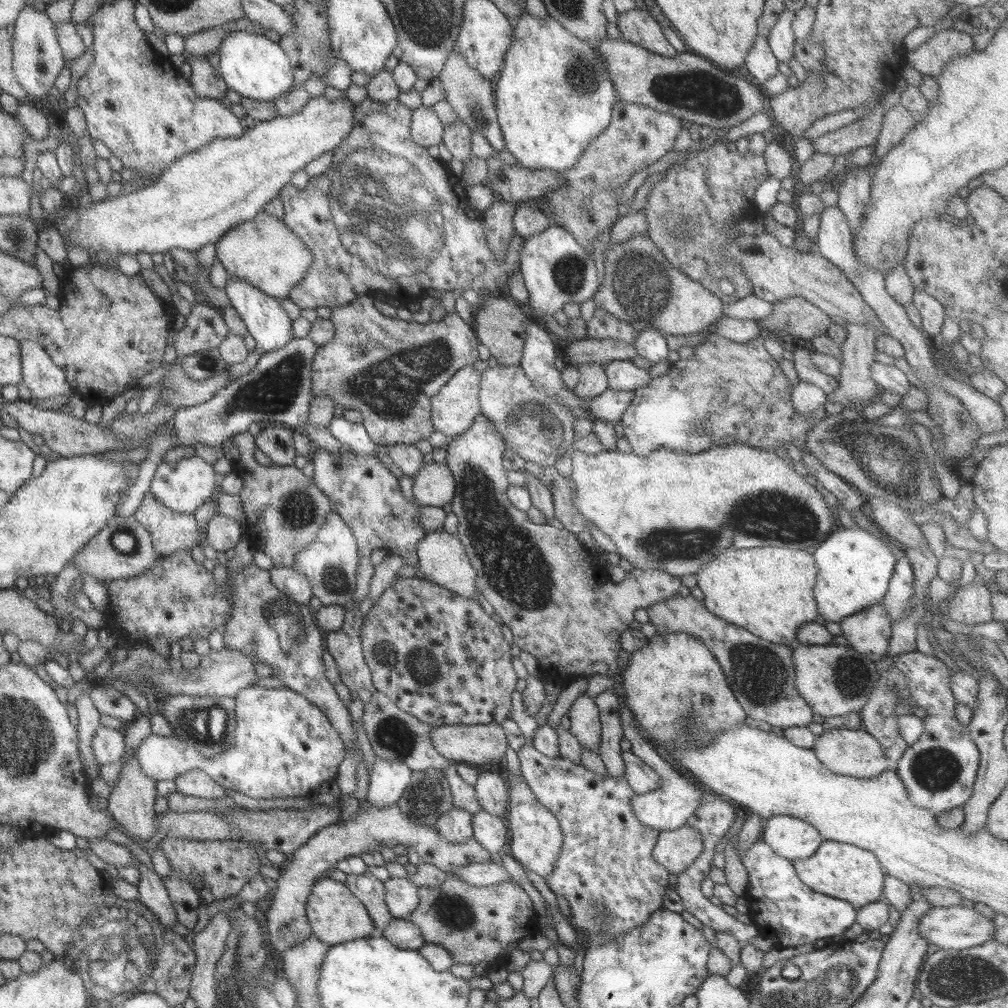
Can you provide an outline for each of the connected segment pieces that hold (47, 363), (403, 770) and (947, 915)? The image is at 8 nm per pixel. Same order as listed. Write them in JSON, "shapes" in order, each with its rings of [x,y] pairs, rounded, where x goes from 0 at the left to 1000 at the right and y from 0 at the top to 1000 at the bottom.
{"shapes":[[[[30,336],[19,337],[19,342],[23,379],[33,395],[46,397],[66,393],[69,398],[75,388],[67,381],[63,367],[53,360],[43,343]]],[[[373,750],[366,769],[364,791],[368,800],[383,802],[394,798],[408,775],[410,764],[399,754],[381,754]]],[[[925,900],[913,910],[912,926],[922,937],[931,940],[950,942],[976,937],[986,929],[984,912],[976,910],[965,901]]]]}

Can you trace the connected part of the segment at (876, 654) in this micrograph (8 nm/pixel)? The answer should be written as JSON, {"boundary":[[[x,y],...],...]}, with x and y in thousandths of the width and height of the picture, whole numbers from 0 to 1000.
{"boundary":[[[877,599],[861,601],[832,619],[841,642],[868,657],[880,650],[885,623]]]}

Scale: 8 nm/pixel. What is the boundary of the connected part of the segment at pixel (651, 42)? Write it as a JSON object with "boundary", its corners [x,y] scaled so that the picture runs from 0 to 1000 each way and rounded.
{"boundary":[[[638,5],[633,9],[614,13],[611,26],[621,41],[638,46],[649,54],[669,58],[673,53],[659,36],[656,25]]]}

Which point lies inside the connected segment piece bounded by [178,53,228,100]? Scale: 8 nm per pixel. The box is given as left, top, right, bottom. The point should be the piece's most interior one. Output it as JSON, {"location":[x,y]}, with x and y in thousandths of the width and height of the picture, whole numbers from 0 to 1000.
{"location":[203,78]}

